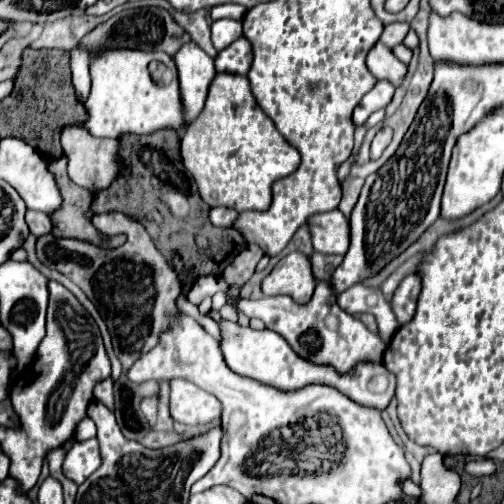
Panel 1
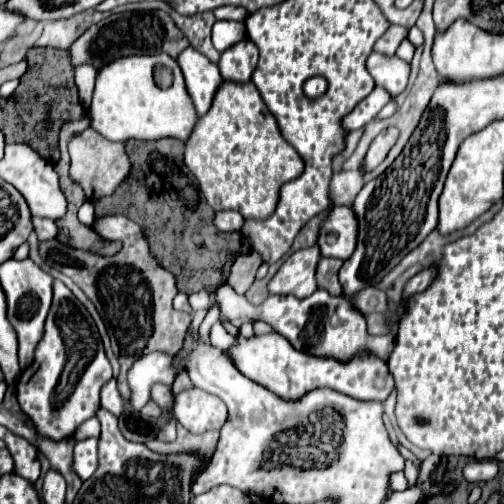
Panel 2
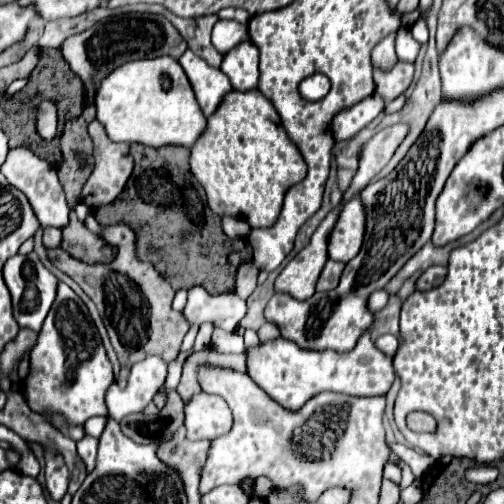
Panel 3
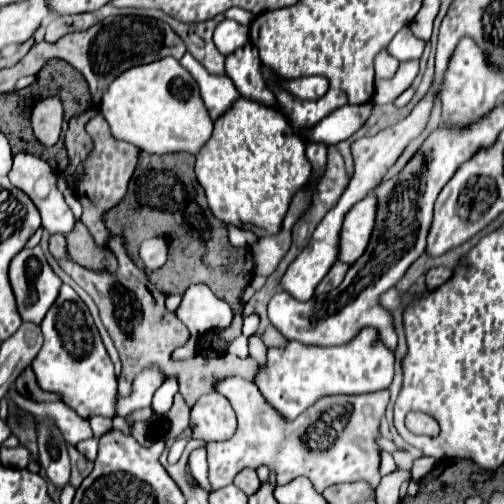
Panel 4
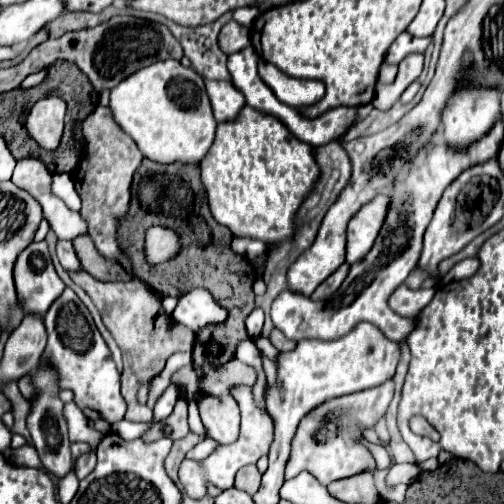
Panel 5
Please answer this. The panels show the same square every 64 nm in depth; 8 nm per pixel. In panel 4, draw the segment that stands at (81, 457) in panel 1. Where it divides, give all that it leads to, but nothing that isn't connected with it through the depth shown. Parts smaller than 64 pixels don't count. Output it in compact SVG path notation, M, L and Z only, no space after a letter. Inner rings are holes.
M92 438L92 440L84 440L84 442L78 442L76 448L88 458L88 460L94 460L96 458L96 448L98 448L98 440Z

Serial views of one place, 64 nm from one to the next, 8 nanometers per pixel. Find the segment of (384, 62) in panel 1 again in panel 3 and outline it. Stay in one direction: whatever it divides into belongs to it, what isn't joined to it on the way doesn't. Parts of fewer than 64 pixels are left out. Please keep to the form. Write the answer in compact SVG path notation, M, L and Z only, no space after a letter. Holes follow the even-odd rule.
M398 62L390 72L374 70L376 94L382 96L384 102L390 102L408 90L412 78L414 78L414 64L408 62Z

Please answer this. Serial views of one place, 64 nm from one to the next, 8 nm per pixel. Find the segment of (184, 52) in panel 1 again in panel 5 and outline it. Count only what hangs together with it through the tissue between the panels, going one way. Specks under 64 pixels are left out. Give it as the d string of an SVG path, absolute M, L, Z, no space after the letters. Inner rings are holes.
M206 80L206 88L208 88L208 96L212 100L216 122L236 120L240 110L246 104L242 92L228 82L208 82Z

